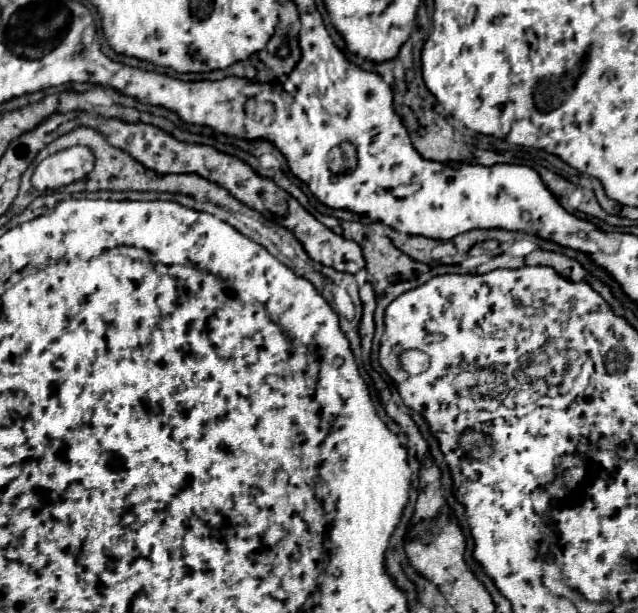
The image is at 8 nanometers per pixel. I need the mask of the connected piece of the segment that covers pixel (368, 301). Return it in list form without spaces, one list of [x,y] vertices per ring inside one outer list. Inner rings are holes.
[[[364,284],[364,288],[360,290],[360,300],[364,306],[364,320],[372,320],[374,316],[374,308],[376,308],[376,296],[370,284]]]

